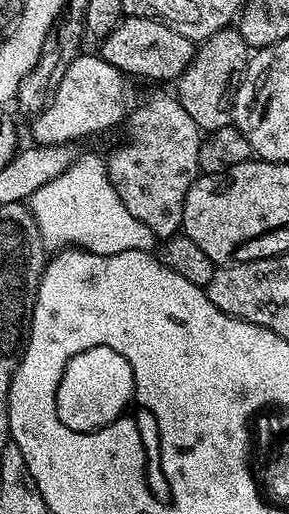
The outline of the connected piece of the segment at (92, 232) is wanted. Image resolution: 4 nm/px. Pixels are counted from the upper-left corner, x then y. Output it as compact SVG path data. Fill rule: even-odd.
M94 154L75 157L60 172L60 176L48 180L48 184L44 184L28 199L28 205L42 242L51 251L77 248L93 254L119 254L155 249L153 232L144 228L144 224L140 224L140 220L136 220L136 216L124 208L124 200L116 196L116 188L108 176L105 161Z

